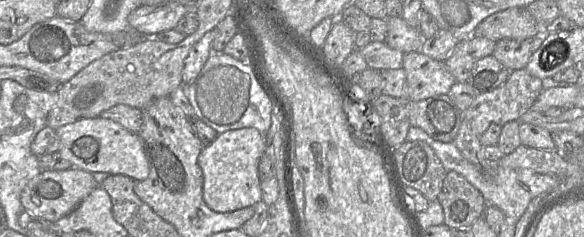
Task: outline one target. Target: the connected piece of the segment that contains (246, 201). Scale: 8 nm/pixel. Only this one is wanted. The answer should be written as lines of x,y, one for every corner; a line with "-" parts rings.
241,128
220,133
212,143
203,147
198,165
203,172
203,199
219,213
233,212
262,201
258,163
265,154
265,134
256,128

